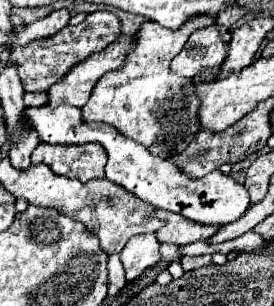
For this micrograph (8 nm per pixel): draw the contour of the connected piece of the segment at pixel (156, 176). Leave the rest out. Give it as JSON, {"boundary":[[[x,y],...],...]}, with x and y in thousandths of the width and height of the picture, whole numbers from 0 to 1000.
{"boundary":[[[215,346],[193,359],[150,353],[99,353],[91,379],[106,399],[120,399],[120,418],[142,438],[150,464],[172,471],[310,471],[310,464],[354,464],[383,484],[398,529],[383,542],[391,556],[391,588],[412,601],[471,621],[522,660],[588,680],[588,686],[624,686],[682,719],[704,719],[741,739],[814,739],[843,732],[865,712],[894,699],[894,686],[916,673],[909,660],[909,627],[894,621],[887,601],[858,595],[843,575],[777,556],[741,582],[682,582],[675,569],[646,562],[631,529],[617,516],[580,516],[558,510],[529,477],[507,464],[449,444],[427,418],[383,399],[318,399],[303,392],[303,373],[288,353],[266,346]]]}

